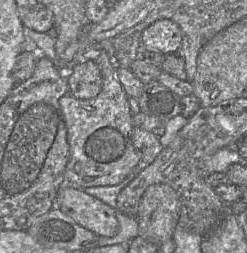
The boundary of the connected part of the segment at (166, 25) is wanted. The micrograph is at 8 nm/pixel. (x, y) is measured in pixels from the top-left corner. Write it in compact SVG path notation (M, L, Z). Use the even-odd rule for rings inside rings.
M170 19L157 20L143 31L141 43L143 47L157 50L163 55L180 52L182 31Z

